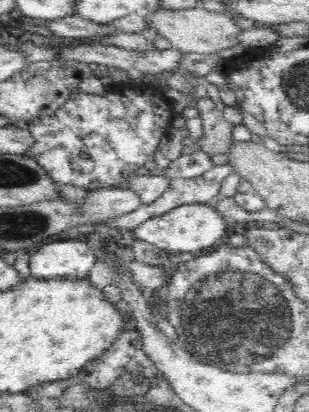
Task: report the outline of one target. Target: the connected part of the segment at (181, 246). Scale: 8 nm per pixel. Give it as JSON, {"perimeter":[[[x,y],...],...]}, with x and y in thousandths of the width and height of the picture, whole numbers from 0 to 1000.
{"perimeter":[[[608,495],[563,505],[528,524],[511,524],[463,539],[424,563],[434,583],[460,583],[544,614],[647,614],[657,607],[689,607],[718,590],[741,558],[728,529],[709,519],[686,495]]]}

